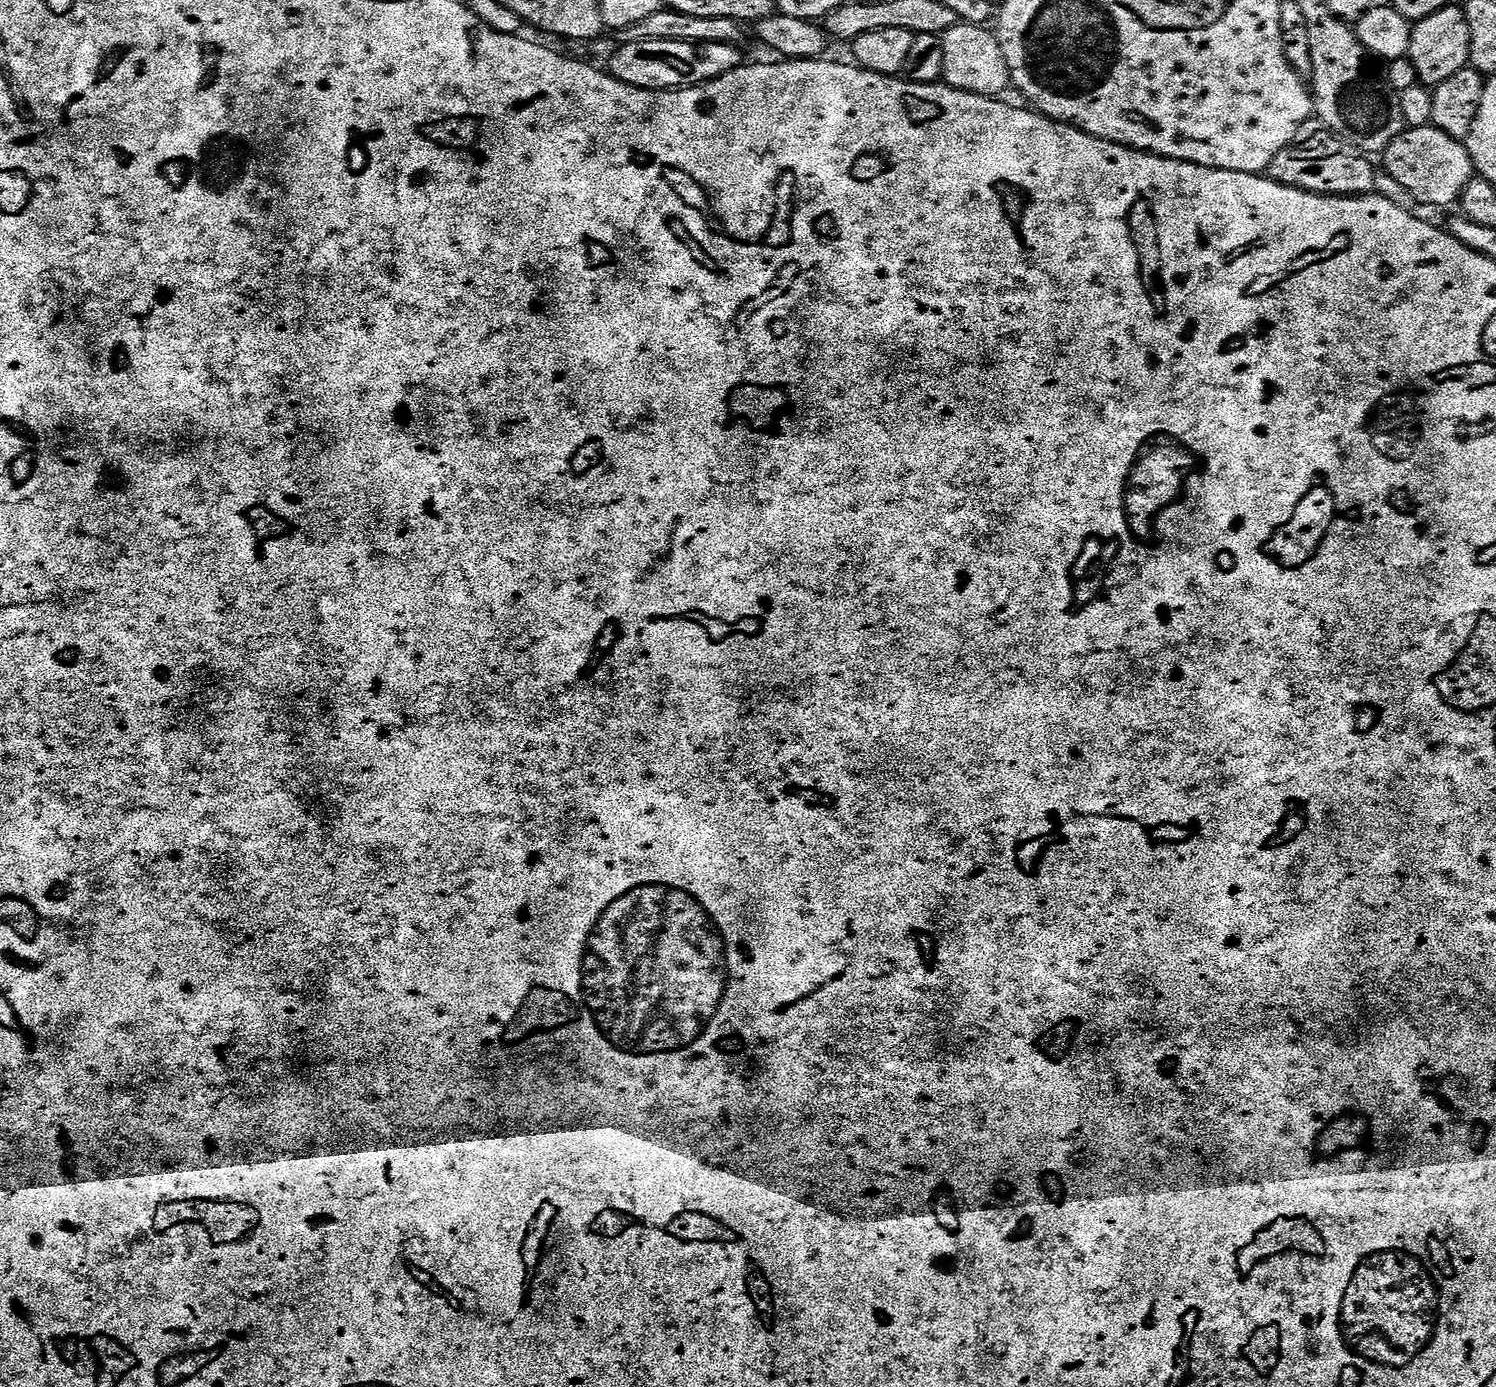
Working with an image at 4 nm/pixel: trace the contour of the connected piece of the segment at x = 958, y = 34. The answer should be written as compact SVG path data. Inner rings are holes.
M957 22L951 24L940 36L942 42L942 80L951 88L963 92L973 92L979 96L999 97L1000 92L1010 88L1008 68L1010 62L1006 54L1002 54L1000 39L996 37L991 27L983 24L966 24Z

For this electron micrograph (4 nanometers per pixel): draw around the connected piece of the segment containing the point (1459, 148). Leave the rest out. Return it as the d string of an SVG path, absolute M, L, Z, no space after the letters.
M1412 126L1404 131L1408 132L1401 131L1393 135L1392 141L1383 149L1384 168L1388 171L1389 178L1398 187L1405 188L1414 199L1421 200L1424 204L1437 204L1440 208L1446 207L1447 204L1455 205L1459 201L1460 193L1472 181L1474 175L1472 159L1467 147L1435 126Z

